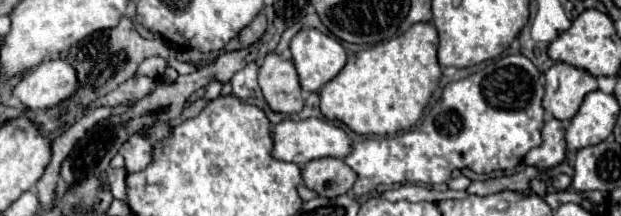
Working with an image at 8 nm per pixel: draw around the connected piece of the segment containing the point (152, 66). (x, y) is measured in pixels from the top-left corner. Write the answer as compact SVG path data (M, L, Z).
M146 58L140 68L138 68L138 74L144 74L144 76L162 76L166 70L166 60L164 58Z

